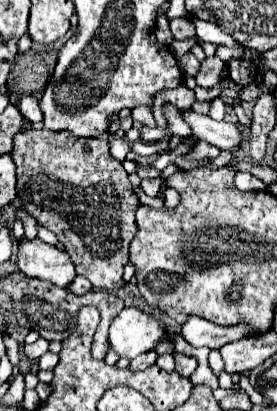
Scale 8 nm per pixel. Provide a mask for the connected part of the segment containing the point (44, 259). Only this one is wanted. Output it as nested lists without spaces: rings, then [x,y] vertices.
[[[40,238],[18,240],[18,270],[30,278],[48,280],[56,286],[68,286],[76,272],[66,252],[42,242]]]

